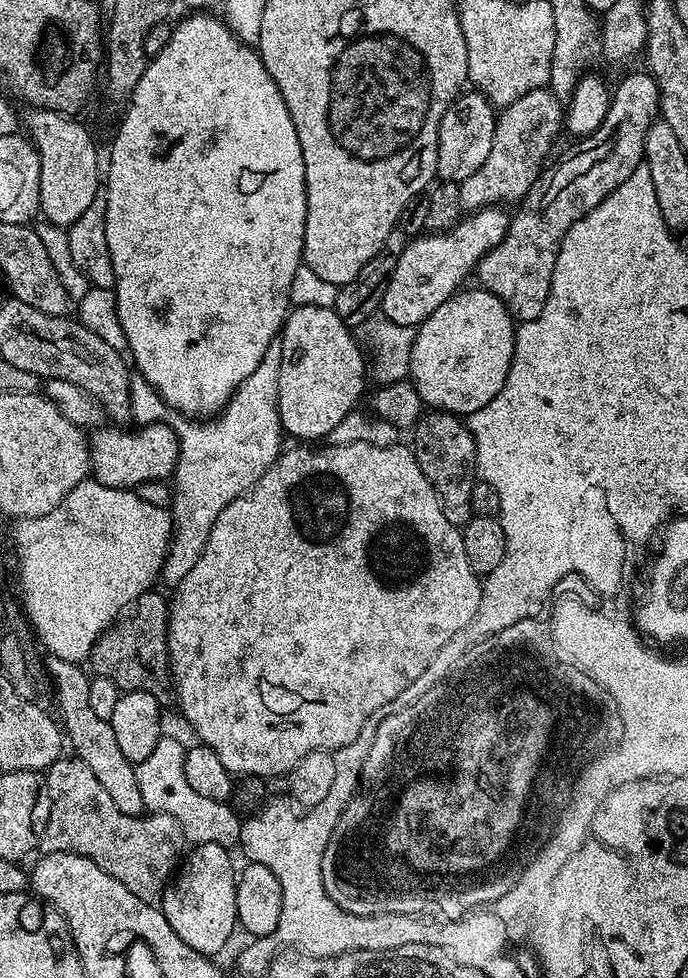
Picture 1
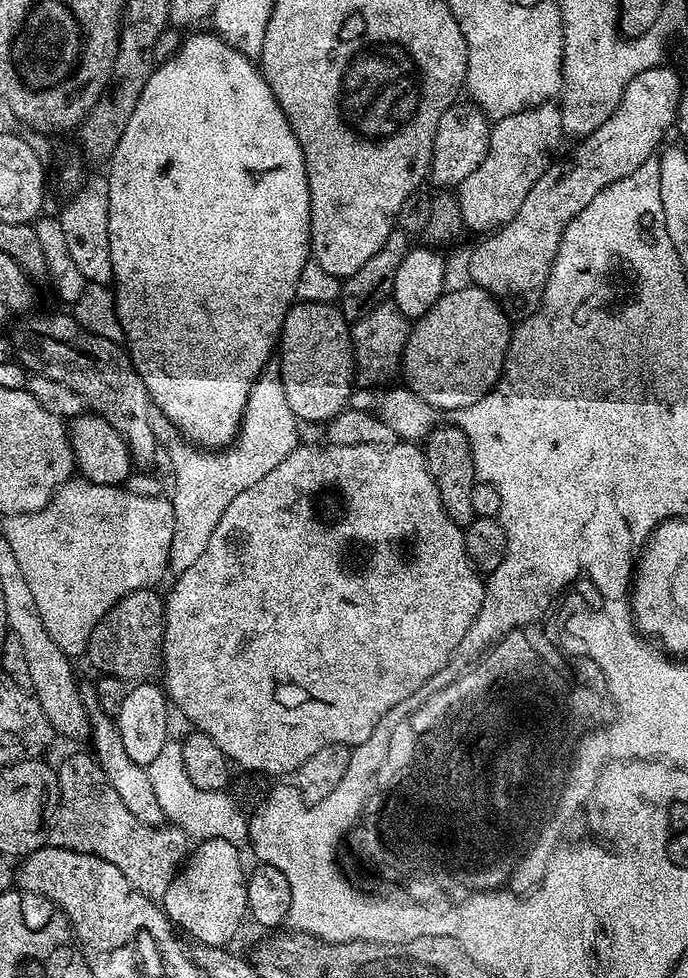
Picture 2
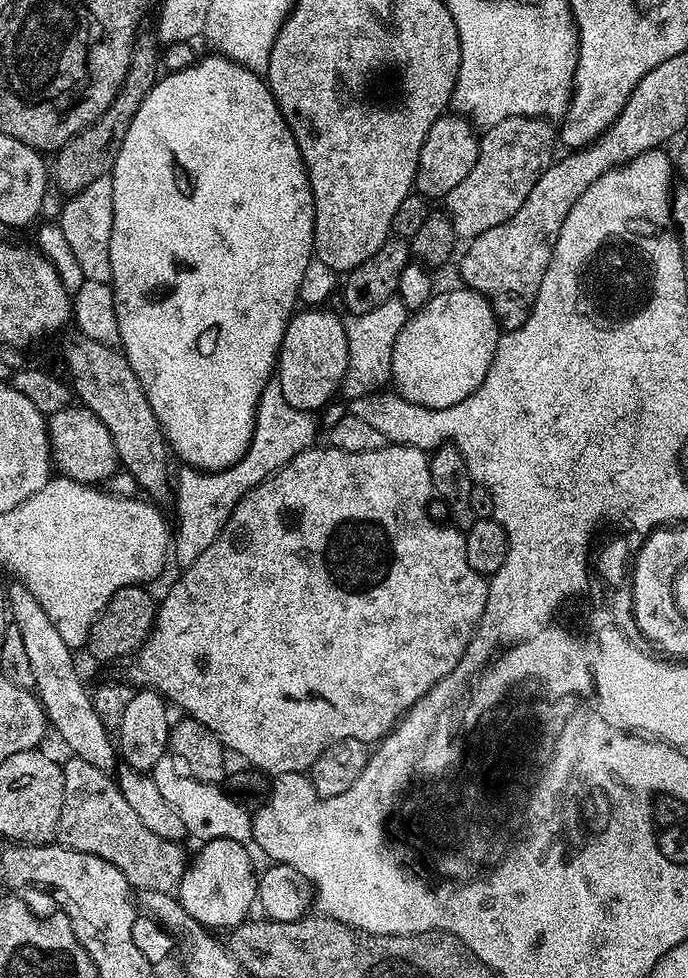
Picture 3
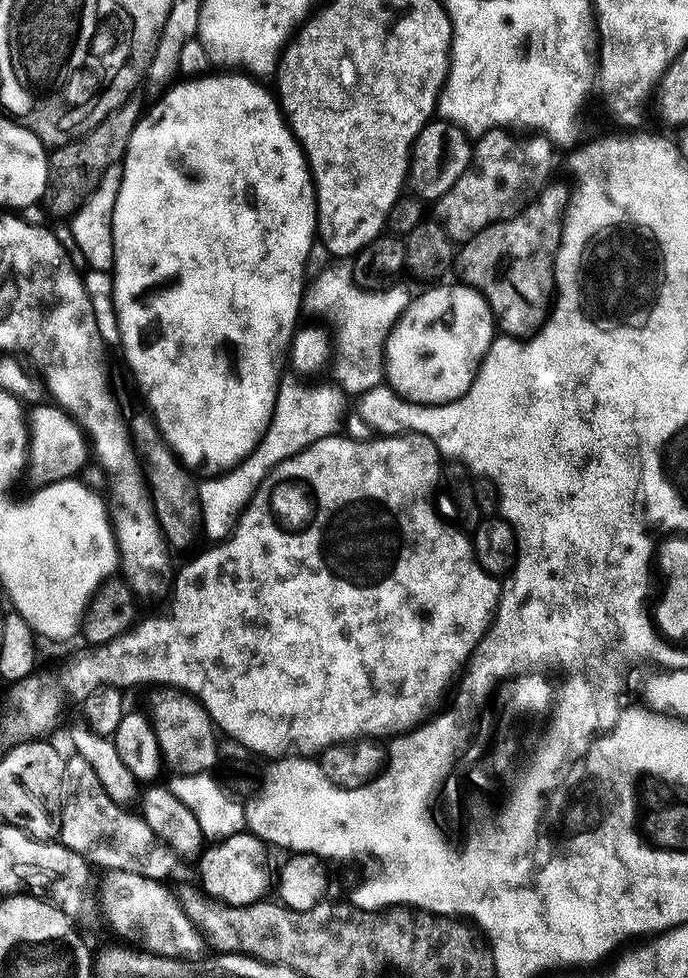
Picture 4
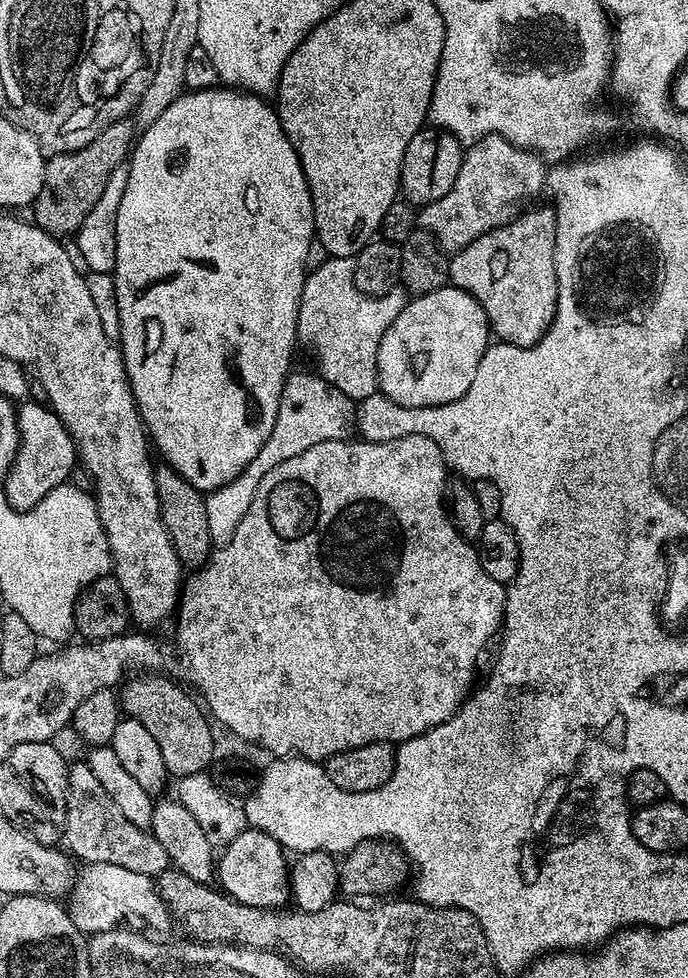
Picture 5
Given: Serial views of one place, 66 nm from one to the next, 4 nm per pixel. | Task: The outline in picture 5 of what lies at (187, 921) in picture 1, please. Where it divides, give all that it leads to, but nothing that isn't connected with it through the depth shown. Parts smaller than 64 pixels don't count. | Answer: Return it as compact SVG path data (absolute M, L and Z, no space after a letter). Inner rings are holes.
M247 828L221 851L216 862L216 880L236 903L278 910L290 898L290 866L283 845L263 831Z

